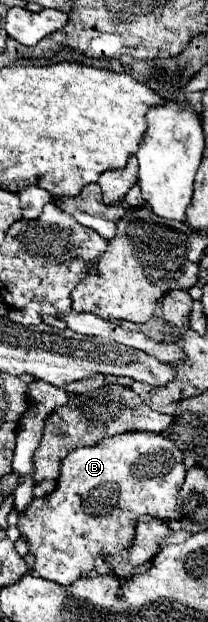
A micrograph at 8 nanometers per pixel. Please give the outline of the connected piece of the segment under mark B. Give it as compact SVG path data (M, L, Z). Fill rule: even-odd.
M124 432L120 436L104 438L94 446L74 448L60 466L56 490L44 498L34 498L30 506L18 516L20 536L28 542L28 552L34 556L34 572L58 584L72 584L94 568L94 560L102 554L120 556L134 538L138 516L150 514L158 520L178 520L176 496L184 482L186 468L182 452L162 434L152 432Z

